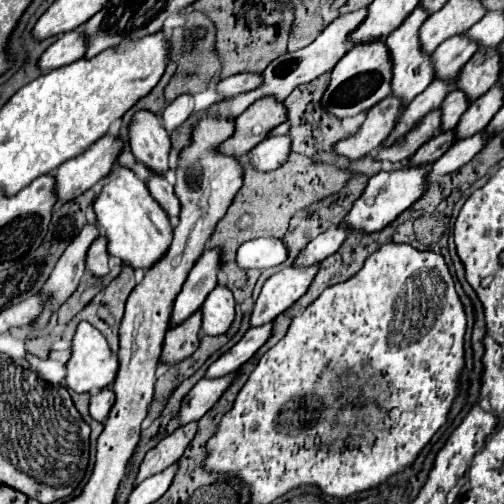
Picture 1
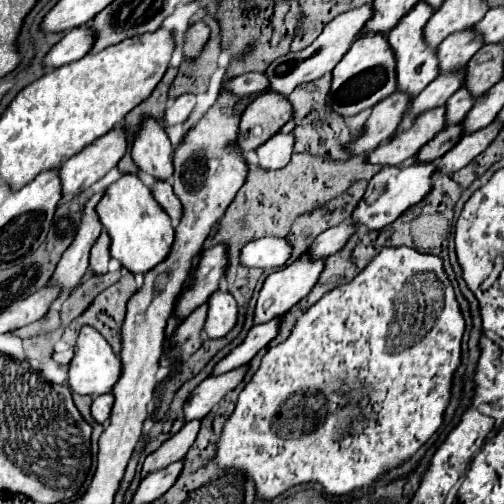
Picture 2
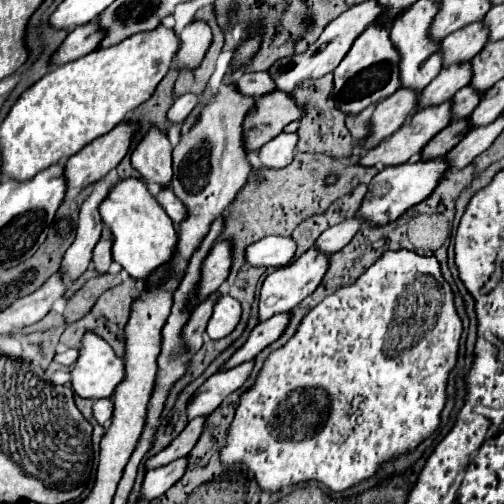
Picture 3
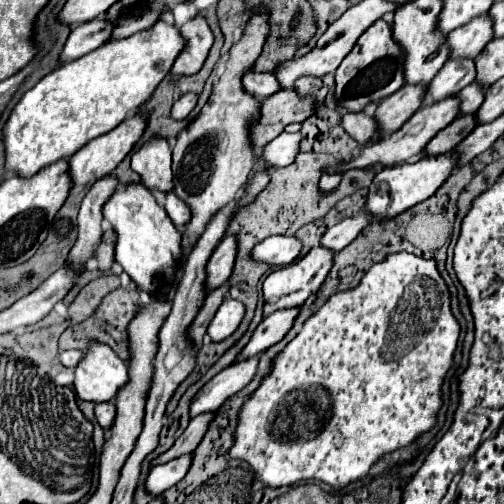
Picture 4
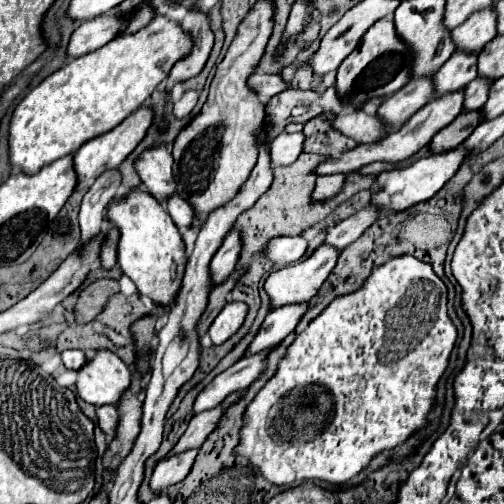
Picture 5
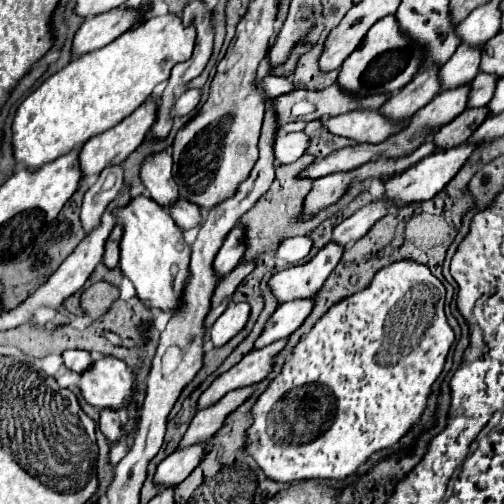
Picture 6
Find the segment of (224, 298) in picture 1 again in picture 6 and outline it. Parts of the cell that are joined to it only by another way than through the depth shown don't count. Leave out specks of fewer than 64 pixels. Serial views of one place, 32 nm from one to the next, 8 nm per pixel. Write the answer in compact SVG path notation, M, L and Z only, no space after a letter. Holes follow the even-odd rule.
M230 302L230 308L216 320L216 324L210 328L210 340L214 342L216 348L224 346L230 342L248 322L250 316L250 306L246 302Z

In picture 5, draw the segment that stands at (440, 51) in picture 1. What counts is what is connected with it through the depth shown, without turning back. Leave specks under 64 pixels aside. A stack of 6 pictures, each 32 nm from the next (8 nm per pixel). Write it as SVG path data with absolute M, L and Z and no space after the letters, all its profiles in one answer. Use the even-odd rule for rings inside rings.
M494 4L474 12L464 24L460 24L452 30L452 38L456 42L456 48L466 48L468 52L478 54L480 48L484 48L484 44L498 34L496 24L498 22L496 22Z

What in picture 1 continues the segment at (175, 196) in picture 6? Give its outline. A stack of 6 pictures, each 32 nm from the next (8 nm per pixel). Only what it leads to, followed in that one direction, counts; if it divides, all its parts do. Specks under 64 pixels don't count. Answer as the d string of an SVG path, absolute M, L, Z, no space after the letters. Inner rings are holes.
M138 112L130 126L130 146L136 162L146 170L166 176L170 172L168 154L172 148L170 136L162 126L162 120L152 112Z

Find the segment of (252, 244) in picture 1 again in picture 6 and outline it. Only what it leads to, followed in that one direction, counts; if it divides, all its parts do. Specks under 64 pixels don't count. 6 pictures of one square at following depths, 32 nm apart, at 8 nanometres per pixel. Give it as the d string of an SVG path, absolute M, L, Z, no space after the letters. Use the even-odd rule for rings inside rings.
M308 236L288 238L278 246L276 258L286 264L296 264L296 262L304 260L310 254L310 250L312 250L312 238L308 238Z

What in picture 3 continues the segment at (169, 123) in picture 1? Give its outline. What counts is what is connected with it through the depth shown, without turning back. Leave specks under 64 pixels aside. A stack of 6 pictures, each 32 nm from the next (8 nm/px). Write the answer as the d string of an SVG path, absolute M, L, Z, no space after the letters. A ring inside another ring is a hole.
M184 94L184 96L176 98L172 108L168 110L168 118L172 122L184 122L196 104L198 104L198 98L194 94Z

